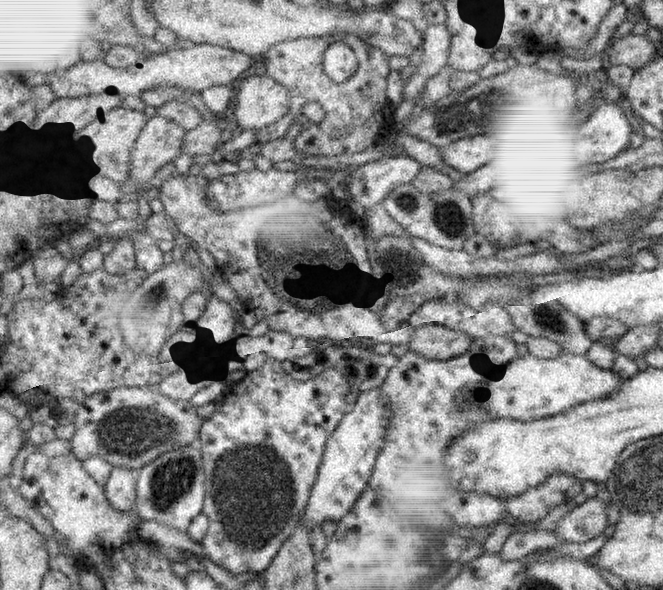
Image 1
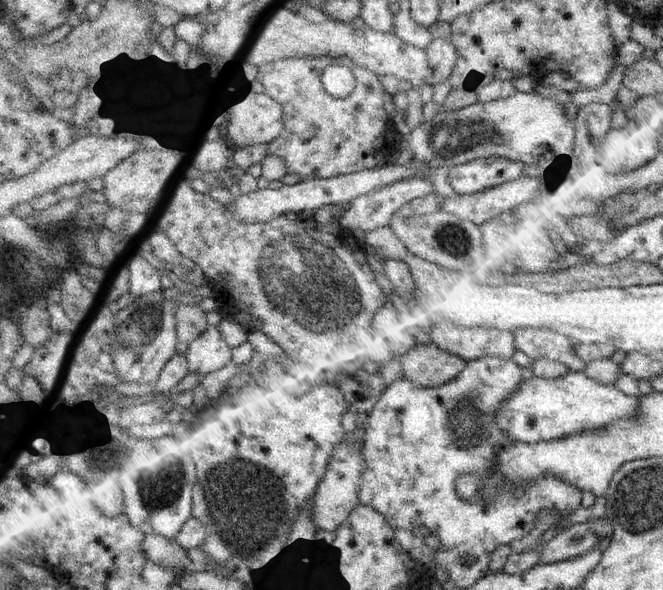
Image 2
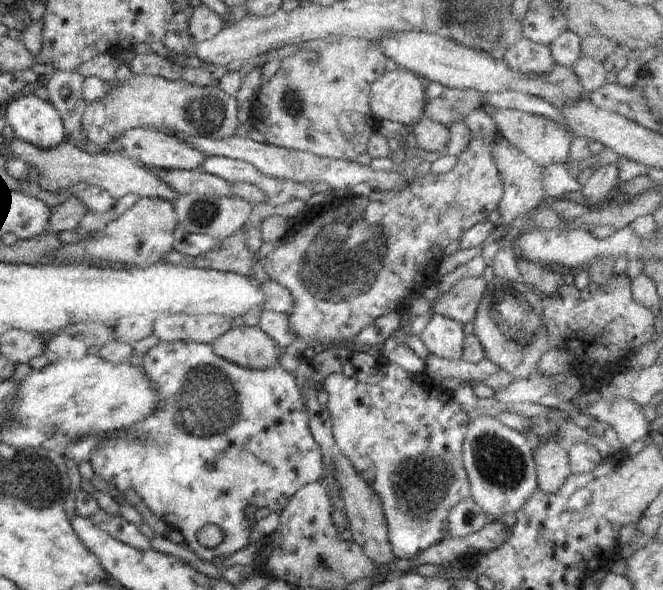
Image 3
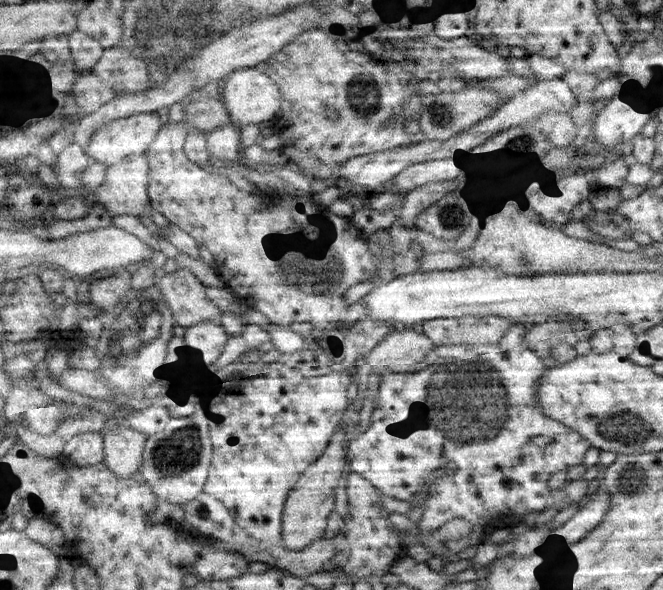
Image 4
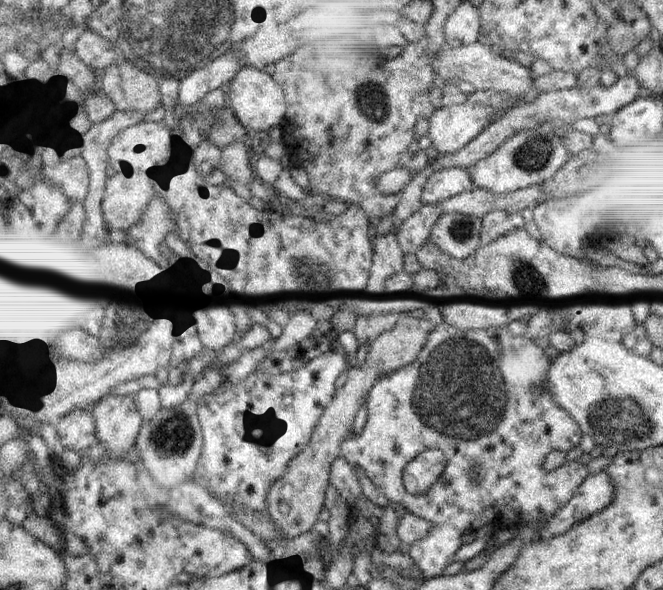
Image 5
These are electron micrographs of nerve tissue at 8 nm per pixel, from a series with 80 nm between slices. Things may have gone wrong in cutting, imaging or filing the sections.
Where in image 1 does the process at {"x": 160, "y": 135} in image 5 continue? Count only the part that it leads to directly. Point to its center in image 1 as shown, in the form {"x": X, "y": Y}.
{"x": 108, "y": 144}

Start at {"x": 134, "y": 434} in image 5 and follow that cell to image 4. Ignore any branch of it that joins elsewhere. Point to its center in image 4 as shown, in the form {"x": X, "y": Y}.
{"x": 124, "y": 447}

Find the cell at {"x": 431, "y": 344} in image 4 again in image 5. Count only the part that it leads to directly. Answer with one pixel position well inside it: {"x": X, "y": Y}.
{"x": 295, "y": 502}

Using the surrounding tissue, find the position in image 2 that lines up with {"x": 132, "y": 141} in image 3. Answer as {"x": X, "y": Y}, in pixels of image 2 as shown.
{"x": 525, "y": 168}

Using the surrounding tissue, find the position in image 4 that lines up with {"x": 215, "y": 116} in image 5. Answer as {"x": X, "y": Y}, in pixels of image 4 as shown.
{"x": 206, "y": 108}

